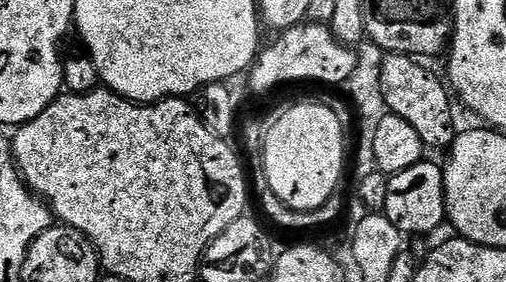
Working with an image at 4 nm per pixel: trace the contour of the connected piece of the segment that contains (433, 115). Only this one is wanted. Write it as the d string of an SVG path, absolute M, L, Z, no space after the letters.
M406 54L387 55L381 66L382 96L385 97L386 107L391 113L402 116L406 124L411 124L417 130L418 136L422 136L425 147L448 148L458 133L457 127L452 127L453 99L450 97L449 87L442 78L440 83L439 76L431 74L424 65L423 61Z

